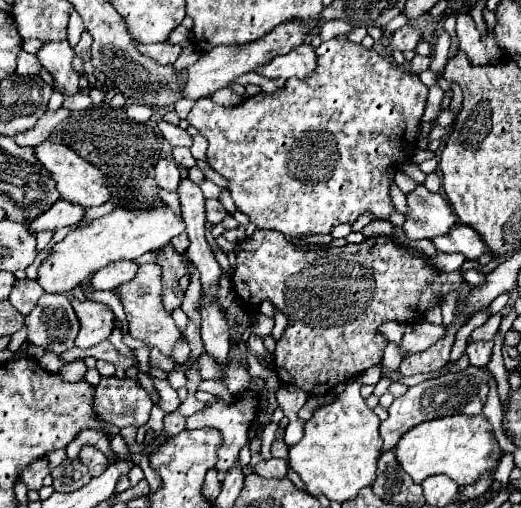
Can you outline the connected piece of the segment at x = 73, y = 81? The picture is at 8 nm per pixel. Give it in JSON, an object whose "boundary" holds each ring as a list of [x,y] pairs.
{"boundary":[[[48,41],[38,51],[38,61],[46,67],[46,71],[54,79],[54,89],[62,93],[62,97],[70,97],[80,91],[78,73],[72,69],[74,49],[68,41]]]}

